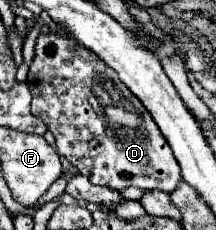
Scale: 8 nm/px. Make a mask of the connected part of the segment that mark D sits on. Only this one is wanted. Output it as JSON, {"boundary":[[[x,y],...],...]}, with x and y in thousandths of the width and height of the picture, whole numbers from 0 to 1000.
{"boundary":[[[185,148],[120,357],[148,400],[148,496],[176,504],[250,583],[269,670],[306,678],[315,704],[352,722],[361,748],[389,757],[426,800],[537,826],[639,809],[787,843],[787,826],[806,826],[806,809],[824,809],[824,791],[843,783],[833,722],[778,617],[750,600],[722,530],[694,513],[694,487],[620,409],[602,409],[602,391],[583,391],[583,374],[509,287],[491,287],[435,226],[389,209],[343,165]]]}

